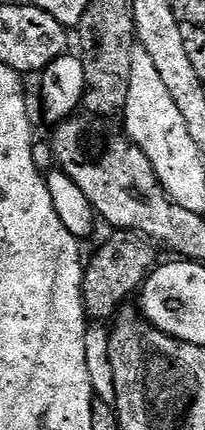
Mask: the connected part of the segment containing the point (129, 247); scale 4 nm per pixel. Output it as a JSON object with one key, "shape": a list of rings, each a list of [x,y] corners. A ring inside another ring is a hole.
{"shape":[[[136,231],[109,232],[111,235],[98,247],[94,256],[89,256],[82,273],[82,303],[86,306],[86,314],[91,320],[113,320],[117,316],[122,303],[130,294],[137,292],[146,282],[147,275],[154,270],[155,244],[145,235]],[[122,303],[122,304],[121,304]]]}

